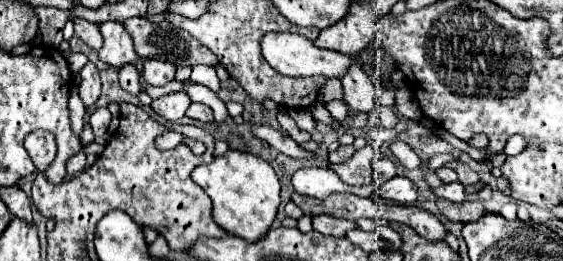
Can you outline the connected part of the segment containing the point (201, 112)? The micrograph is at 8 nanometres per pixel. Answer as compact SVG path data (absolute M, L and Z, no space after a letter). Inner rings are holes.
M192 103L192 105L188 107L186 115L188 115L190 119L198 119L198 121L202 121L202 123L212 123L212 121L214 121L212 109L210 109L208 105L202 105L202 103Z

